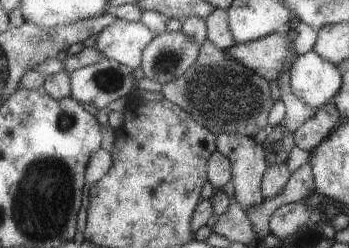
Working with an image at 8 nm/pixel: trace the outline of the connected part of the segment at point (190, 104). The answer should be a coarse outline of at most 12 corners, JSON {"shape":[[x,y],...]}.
{"shape":[[208,38],[163,84],[217,136],[254,138],[275,103],[263,76]]}

